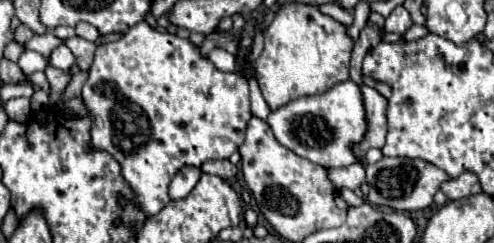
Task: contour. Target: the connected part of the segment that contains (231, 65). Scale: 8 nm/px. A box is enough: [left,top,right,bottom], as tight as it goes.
[209,48,236,72]

